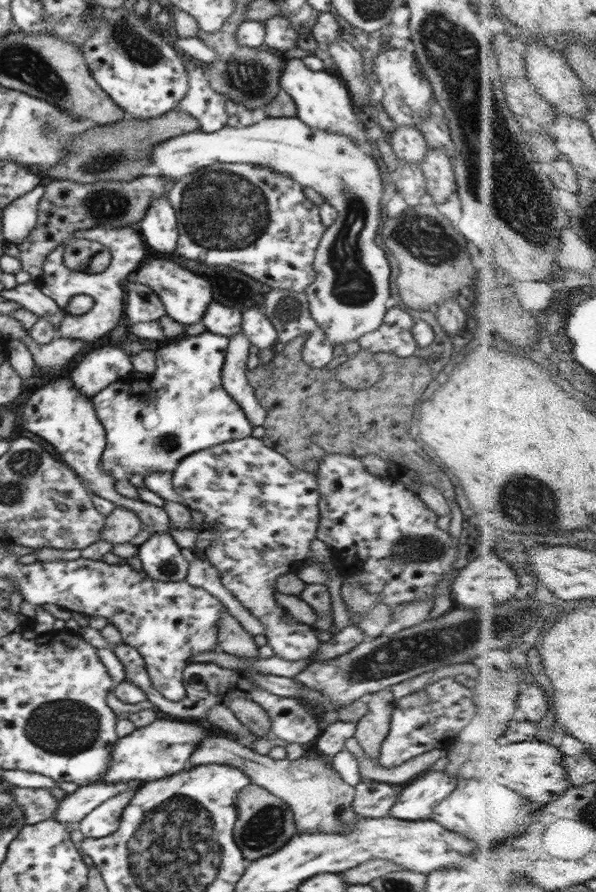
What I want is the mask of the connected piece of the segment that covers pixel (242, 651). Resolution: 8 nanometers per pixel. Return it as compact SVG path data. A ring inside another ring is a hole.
M229 611L220 617L218 641L219 648L224 653L235 655L238 658L259 659L260 657L259 648L253 636L244 630L238 618Z

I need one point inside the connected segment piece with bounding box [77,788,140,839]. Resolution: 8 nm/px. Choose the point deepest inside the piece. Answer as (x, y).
(103, 820)

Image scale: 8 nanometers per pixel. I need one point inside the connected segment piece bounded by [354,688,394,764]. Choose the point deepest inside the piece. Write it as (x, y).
(371, 730)

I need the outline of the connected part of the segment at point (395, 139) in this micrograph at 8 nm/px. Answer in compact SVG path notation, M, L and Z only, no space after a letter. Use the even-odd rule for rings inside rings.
M397 126L389 142L400 162L420 164L429 146L424 134L417 127Z

